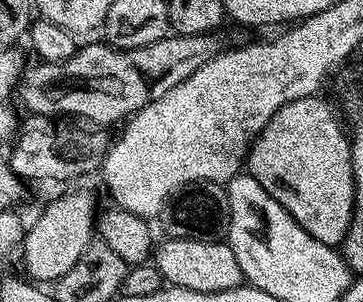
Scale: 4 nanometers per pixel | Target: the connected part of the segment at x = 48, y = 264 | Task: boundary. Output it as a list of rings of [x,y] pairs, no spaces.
[[[76,190],[73,194],[64,194],[56,198],[36,218],[36,223],[29,225],[24,231],[24,266],[28,269],[27,277],[37,283],[55,283],[56,279],[66,276],[74,264],[78,264],[78,256],[86,252],[86,248],[94,241],[94,231],[98,226],[98,209],[96,202],[84,190]]]

